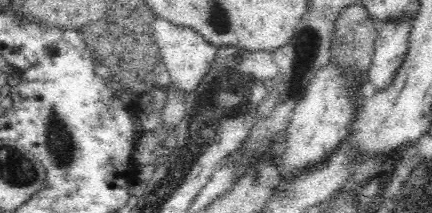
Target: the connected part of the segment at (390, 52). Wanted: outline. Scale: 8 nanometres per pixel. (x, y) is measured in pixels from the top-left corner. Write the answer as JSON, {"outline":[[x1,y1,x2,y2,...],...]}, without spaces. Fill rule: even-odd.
{"outline":[[409,18,384,20,377,24,376,45,368,70,368,81,375,90,384,90,392,84,393,76,408,52,411,26]]}

